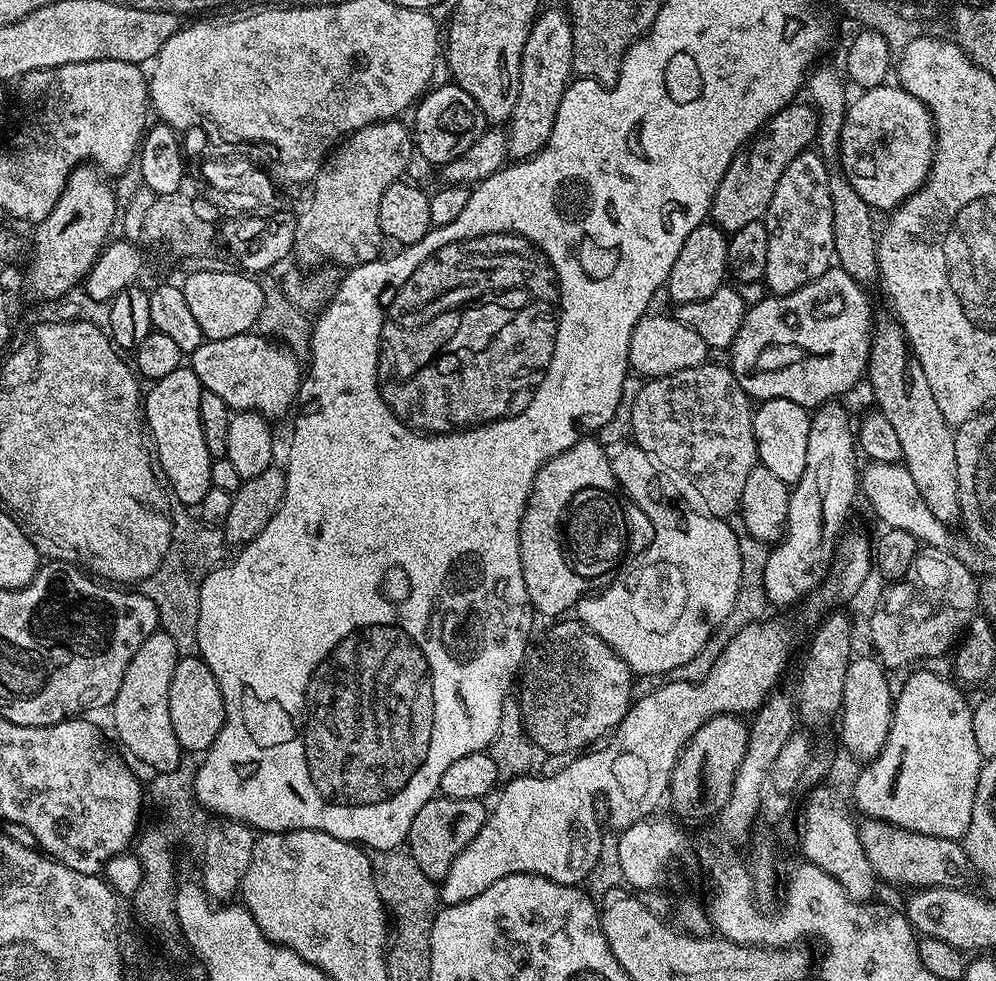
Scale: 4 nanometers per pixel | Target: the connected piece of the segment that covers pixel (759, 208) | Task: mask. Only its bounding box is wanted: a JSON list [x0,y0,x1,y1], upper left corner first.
[710,102,820,234]

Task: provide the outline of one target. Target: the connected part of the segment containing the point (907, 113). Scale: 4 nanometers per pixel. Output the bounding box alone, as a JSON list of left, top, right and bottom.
[839,82,934,210]

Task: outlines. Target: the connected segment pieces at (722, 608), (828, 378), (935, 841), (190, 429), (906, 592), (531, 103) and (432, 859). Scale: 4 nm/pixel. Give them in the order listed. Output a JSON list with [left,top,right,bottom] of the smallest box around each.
[[574,442,742,676],[730,266,874,410],[858,818,973,890],[142,366,214,506],[869,547,980,669],[506,7,573,161],[406,795,489,882]]

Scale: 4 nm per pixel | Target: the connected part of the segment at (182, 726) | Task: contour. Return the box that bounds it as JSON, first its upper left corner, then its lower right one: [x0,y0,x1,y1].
[170,655,224,753]

